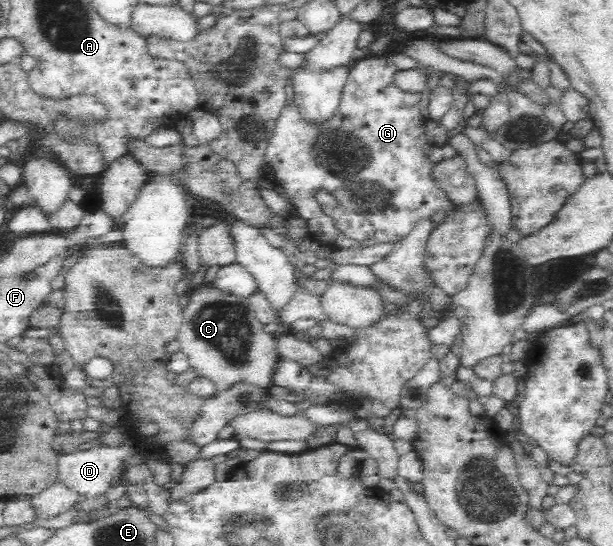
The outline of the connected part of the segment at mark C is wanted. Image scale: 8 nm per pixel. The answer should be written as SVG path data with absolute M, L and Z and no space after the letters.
M205 283L191 290L183 313L184 321L176 338L180 351L187 355L190 369L209 380L216 393L241 382L265 389L273 385L272 370L279 359L273 335L263 331L249 298L221 293Z

